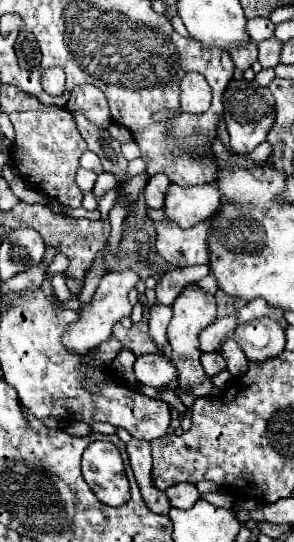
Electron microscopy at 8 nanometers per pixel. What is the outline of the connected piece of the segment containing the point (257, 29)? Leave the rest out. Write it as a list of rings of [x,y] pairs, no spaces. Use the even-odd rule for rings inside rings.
[[[250,19],[246,23],[246,29],[248,29],[248,35],[256,41],[264,41],[274,35],[274,23],[270,19]]]

